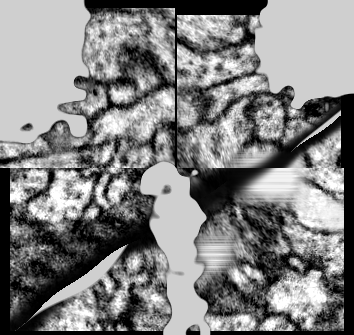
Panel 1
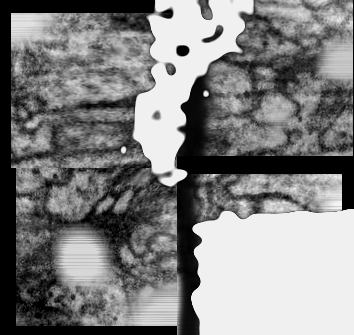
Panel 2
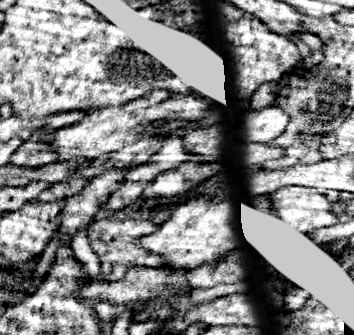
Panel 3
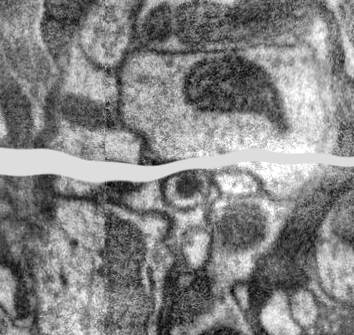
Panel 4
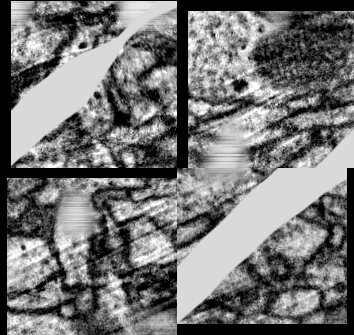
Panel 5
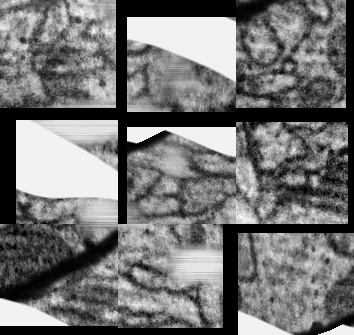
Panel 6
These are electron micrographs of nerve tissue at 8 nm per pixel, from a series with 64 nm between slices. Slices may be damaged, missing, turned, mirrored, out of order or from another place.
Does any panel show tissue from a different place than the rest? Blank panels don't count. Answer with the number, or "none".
4

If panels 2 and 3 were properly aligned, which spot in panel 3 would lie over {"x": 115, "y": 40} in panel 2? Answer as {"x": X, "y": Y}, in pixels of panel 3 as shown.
{"x": 91, "y": 29}

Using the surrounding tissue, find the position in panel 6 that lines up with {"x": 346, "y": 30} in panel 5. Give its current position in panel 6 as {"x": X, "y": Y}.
{"x": 66, "y": 247}

